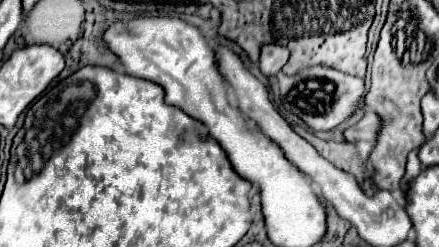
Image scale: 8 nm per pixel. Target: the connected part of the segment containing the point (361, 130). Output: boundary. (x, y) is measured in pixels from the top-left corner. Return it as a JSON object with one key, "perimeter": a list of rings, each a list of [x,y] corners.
{"perimeter":[[[366,110],[366,114],[362,116],[362,120],[354,126],[350,126],[344,136],[348,142],[358,142],[358,140],[368,140],[368,142],[374,142],[376,136],[378,136],[378,130],[382,126],[382,118],[376,114],[376,112],[370,112]]]}

